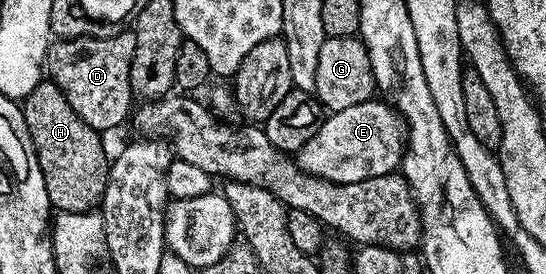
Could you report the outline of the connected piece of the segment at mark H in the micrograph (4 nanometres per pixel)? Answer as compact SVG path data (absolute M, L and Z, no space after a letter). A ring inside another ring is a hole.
M43 80L34 90L23 99L25 123L31 136L33 154L39 160L39 168L43 172L43 184L47 184L47 196L49 205L54 211L62 214L71 212L87 212L97 210L107 188L108 172L111 158L105 155L105 146L101 143L102 135L71 104L67 104L67 96L56 86L52 80Z

